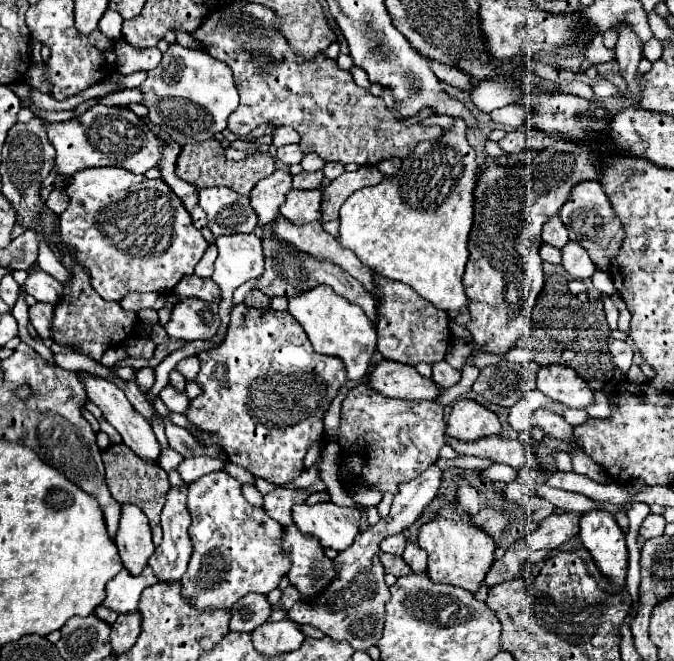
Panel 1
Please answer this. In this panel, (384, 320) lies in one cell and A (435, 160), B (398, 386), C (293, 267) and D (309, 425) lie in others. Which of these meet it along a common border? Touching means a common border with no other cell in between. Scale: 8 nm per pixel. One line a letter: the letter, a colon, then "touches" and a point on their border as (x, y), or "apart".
A: touches (415, 291)
B: touches (399, 362)
C: touches (377, 313)
D: apart

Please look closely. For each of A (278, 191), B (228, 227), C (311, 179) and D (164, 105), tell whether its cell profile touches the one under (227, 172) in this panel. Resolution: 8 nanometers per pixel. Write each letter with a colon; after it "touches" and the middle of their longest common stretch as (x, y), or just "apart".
A: touches (260, 180)
B: touches (225, 186)
C: apart
D: touches (197, 142)

